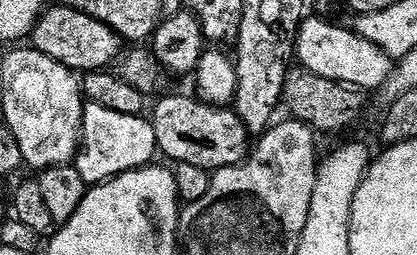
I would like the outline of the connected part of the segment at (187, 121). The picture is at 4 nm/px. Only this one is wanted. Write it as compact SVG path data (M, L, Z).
M195 96L189 97L164 97L156 105L156 110L150 113L150 120L154 127L156 136L156 147L161 154L172 160L172 163L181 165L190 163L190 167L202 167L209 171L225 169L242 165L250 156L250 134L248 128L242 123L242 119L237 115L235 108L221 107L219 105L205 105L203 101Z

